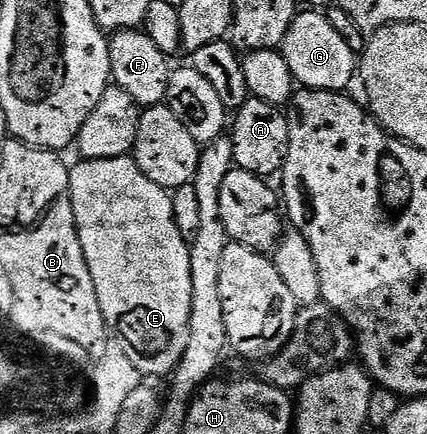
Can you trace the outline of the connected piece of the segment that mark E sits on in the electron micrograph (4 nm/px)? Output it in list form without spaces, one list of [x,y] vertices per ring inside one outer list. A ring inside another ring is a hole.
[[[135,157],[90,158],[77,163],[68,171],[68,191],[78,240],[94,280],[102,316],[120,335],[141,374],[149,379],[171,375],[186,352],[192,307],[190,242],[182,236],[176,223],[173,195],[163,186],[154,184],[154,180],[138,168]]]

